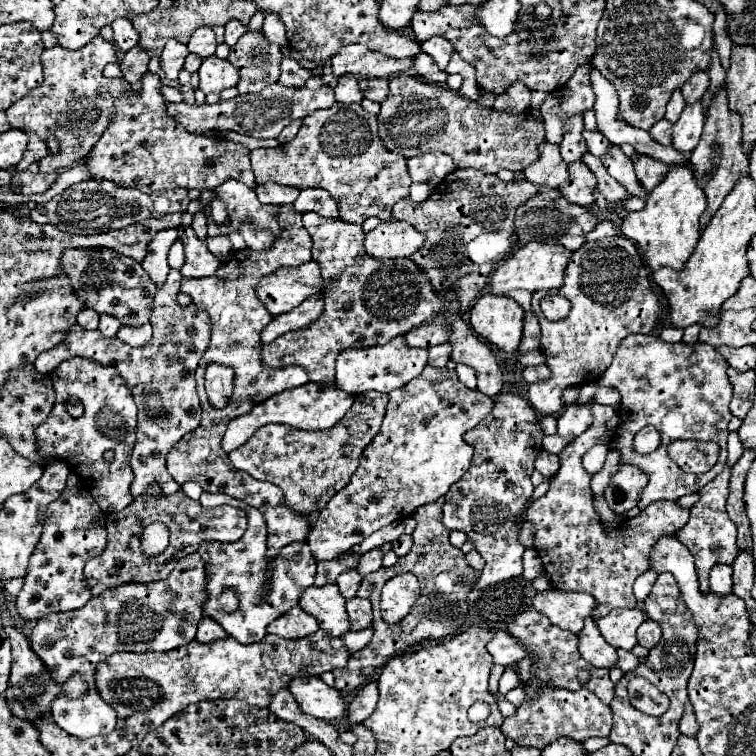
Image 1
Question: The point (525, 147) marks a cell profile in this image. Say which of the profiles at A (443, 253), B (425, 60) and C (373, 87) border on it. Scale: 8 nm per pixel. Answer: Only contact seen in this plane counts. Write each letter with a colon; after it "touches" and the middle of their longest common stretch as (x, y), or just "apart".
A: touches (478, 169)
B: touches (434, 83)
C: touches (388, 91)

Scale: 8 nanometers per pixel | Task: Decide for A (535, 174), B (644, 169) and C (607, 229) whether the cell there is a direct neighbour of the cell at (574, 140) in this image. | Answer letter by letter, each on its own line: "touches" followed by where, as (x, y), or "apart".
A: touches (561, 155)
B: apart
C: apart

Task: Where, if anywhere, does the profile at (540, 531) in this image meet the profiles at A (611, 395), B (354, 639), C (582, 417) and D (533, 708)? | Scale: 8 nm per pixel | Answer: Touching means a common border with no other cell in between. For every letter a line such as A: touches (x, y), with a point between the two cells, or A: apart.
A: touches (604, 404)
B: apart
C: touches (591, 423)
D: apart

